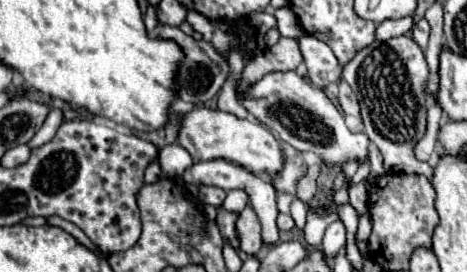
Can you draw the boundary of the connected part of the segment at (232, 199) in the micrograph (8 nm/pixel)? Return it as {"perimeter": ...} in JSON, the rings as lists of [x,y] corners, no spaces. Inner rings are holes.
{"perimeter":[[[234,189],[234,191],[230,191],[230,193],[226,195],[226,199],[224,199],[224,203],[222,203],[222,209],[232,211],[232,213],[240,213],[246,205],[248,205],[246,193],[244,193],[244,191]]]}

